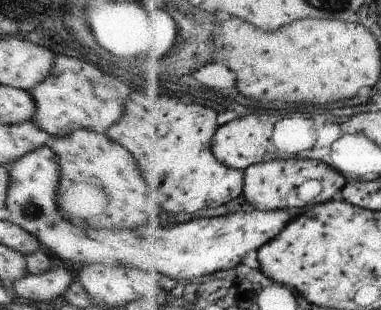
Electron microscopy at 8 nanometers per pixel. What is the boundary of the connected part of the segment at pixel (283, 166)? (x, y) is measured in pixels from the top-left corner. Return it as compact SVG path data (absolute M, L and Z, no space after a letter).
M276 159L252 165L246 174L243 194L250 204L263 211L290 210L296 207L305 210L310 204L314 206L332 200L349 183L347 175L317 159Z

